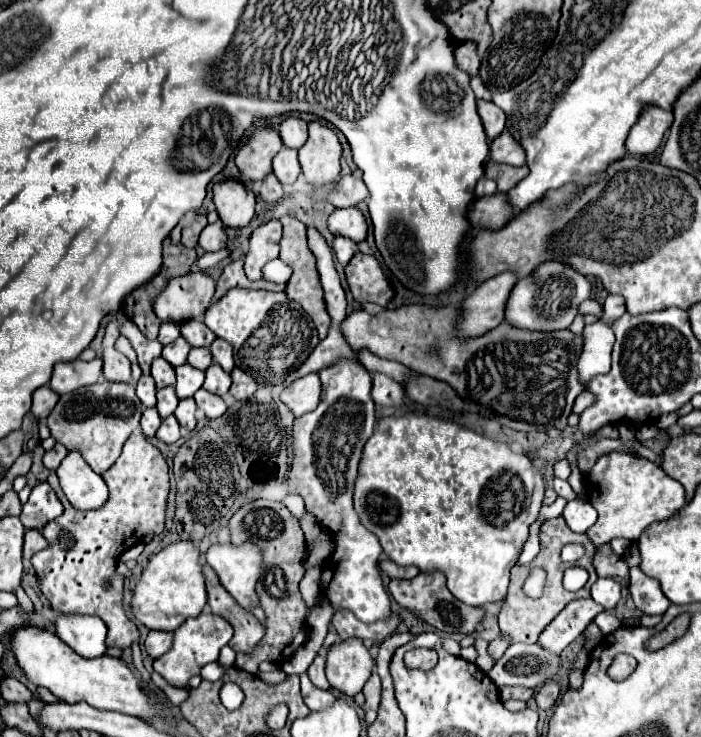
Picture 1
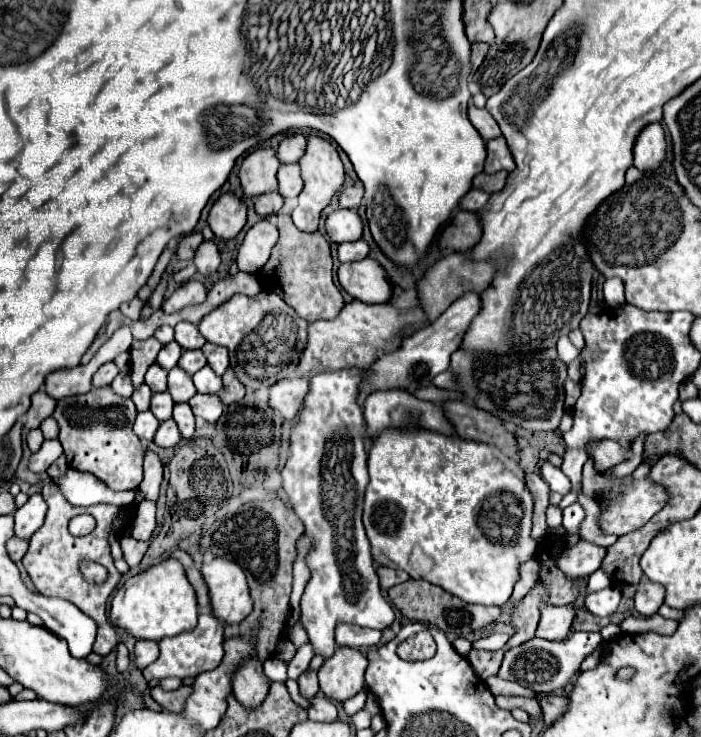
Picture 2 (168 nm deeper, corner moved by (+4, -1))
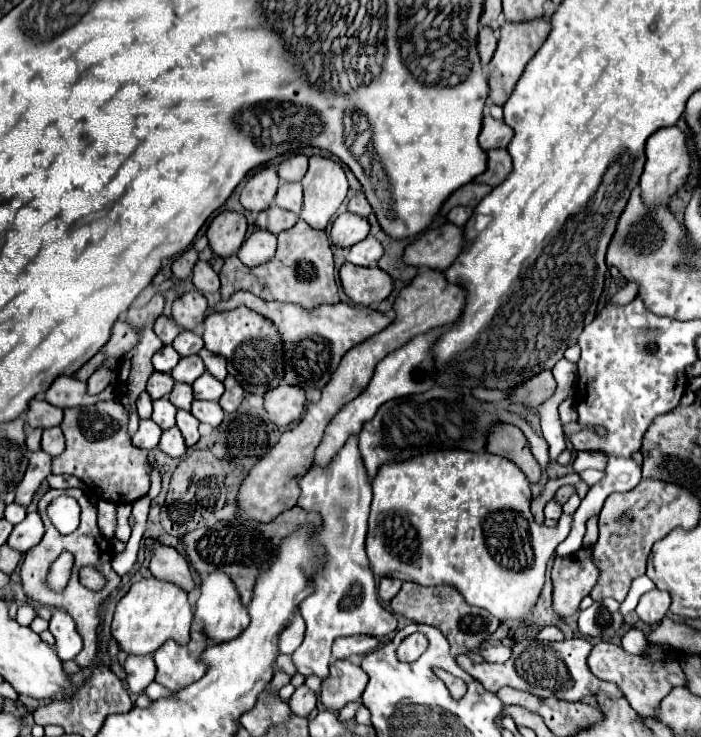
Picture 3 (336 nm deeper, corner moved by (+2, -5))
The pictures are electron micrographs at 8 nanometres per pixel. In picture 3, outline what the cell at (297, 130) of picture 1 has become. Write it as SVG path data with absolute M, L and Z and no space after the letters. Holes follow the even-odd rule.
M291 155L277 167L279 179L285 183L301 181L305 171L307 171L307 157L305 155Z

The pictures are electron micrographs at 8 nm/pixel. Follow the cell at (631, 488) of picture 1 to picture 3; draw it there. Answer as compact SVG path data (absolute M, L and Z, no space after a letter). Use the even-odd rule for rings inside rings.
M557 557L551 579L553 579L552 609L559 617L569 617L579 606L583 597L589 595L593 585L597 583L599 571L589 561L581 561L577 557Z

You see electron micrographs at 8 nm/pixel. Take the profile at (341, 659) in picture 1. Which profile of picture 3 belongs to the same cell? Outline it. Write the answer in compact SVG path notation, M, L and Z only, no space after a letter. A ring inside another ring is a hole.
M333 661L331 673L321 685L319 699L329 711L339 711L351 701L359 701L367 685L367 673L351 661Z

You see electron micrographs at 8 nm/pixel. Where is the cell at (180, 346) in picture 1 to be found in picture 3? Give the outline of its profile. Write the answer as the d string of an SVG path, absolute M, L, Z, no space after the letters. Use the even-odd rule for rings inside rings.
M165 345L161 351L157 351L153 355L153 367L155 371L161 371L161 373L169 373L179 361L179 355L177 351L173 351L171 345Z

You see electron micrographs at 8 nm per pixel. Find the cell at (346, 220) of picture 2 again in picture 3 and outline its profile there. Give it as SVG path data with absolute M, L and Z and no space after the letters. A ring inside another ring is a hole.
M343 213L335 219L331 229L331 241L337 247L353 247L369 235L369 223L355 213Z

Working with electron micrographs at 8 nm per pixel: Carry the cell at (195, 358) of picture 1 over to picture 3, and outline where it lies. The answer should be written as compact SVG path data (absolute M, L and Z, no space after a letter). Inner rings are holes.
M189 355L189 357L179 359L179 363L171 371L171 377L175 381L181 381L181 383L193 383L197 377L203 375L203 371L205 371L205 367L201 363L201 357Z

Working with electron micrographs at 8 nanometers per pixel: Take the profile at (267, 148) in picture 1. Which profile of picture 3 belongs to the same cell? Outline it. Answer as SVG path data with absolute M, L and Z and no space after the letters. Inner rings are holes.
M261 167L243 187L241 205L251 213L261 213L271 207L279 187L279 177L275 167Z

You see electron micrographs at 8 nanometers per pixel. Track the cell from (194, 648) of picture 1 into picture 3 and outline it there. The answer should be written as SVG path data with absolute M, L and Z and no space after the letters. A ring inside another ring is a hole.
M191 631L191 641L187 645L177 645L173 641L163 643L155 653L157 677L155 681L171 691L179 691L205 675L205 665L199 661L207 647L207 637L201 631Z

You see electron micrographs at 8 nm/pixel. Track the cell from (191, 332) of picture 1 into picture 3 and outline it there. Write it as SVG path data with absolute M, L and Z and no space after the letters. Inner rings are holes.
M181 331L177 335L177 339L173 341L173 349L181 355L181 357L187 357L187 355L195 355L203 349L203 339L201 335L193 333L193 331Z

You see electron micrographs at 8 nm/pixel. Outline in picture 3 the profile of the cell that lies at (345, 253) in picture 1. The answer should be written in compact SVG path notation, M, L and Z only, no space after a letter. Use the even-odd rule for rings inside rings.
M369 235L367 239L363 239L361 243L353 245L347 251L347 261L361 267L369 267L369 265L377 265L381 255L383 255L383 245L375 237Z

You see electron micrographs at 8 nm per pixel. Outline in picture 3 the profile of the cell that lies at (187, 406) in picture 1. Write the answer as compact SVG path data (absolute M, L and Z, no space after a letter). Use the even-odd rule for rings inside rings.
M181 409L177 411L177 427L179 427L187 447L191 447L199 441L199 431L197 431L199 421L189 411L181 411Z

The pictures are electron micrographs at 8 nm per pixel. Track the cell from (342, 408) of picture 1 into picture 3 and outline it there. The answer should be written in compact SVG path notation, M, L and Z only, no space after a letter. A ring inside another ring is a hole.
M351 437L345 447L333 457L327 467L311 467L299 481L301 495L299 507L305 511L317 511L323 517L323 529L315 535L317 543L325 547L325 563L315 575L315 593L309 595L299 611L307 623L305 639L291 655L297 673L303 677L317 675L325 679L329 675L331 645L337 637L347 635L371 635L383 637L395 631L397 619L393 613L379 605L375 577L369 569L365 555L367 517L371 507L371 483L357 447L357 437Z

